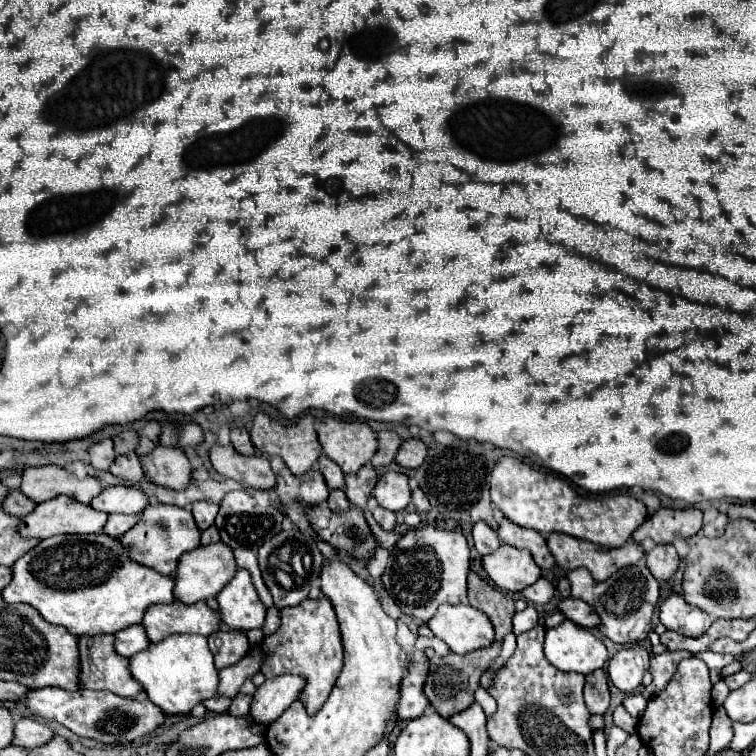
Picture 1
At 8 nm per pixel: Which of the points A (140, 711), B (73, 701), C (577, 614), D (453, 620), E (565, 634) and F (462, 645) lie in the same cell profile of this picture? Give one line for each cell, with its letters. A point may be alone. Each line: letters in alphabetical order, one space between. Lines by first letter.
A B
C
D F
E

